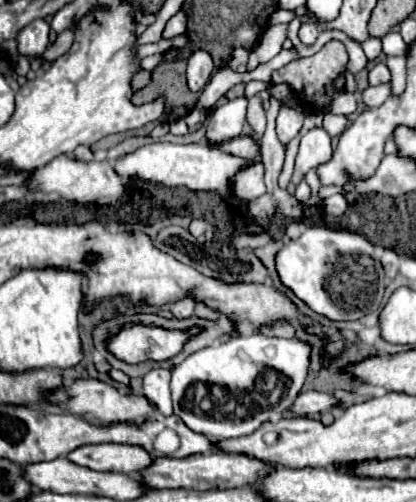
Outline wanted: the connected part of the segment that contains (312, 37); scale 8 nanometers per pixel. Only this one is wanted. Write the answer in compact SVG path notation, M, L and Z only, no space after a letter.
M301 24L299 28L299 40L303 44L313 44L317 40L317 26L315 24Z

